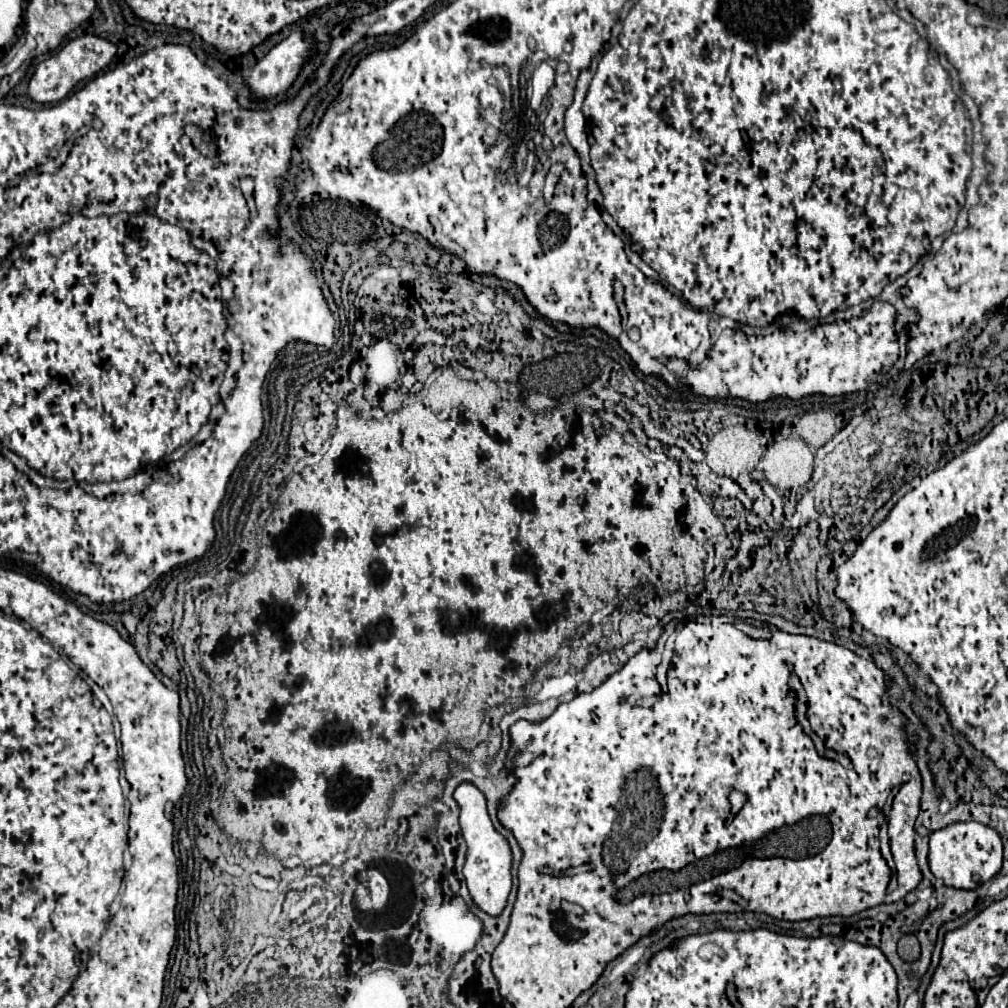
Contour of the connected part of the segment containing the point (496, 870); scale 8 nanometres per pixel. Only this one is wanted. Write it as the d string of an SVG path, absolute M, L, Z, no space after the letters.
M461 783L455 793L453 793L455 801L461 807L461 831L465 837L465 843L469 847L467 851L467 863L463 867L463 877L465 878L467 888L473 901L487 911L489 915L497 917L505 903L507 903L507 895L511 891L511 847L507 843L507 839L495 831L489 813L487 813L487 801L485 795L471 783Z

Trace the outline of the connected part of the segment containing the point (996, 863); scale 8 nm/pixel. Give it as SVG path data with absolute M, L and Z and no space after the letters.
M959 821L929 835L929 869L947 887L977 889L1001 871L1003 845L995 829L977 821Z

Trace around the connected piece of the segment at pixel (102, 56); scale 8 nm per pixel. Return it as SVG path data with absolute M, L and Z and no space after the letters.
M83 35L73 41L69 41L65 47L61 47L53 57L41 61L35 69L35 75L29 81L29 97L37 103L57 103L61 101L79 81L85 81L89 77L95 77L99 71L103 71L115 55L115 45L107 39L95 37L95 35Z

